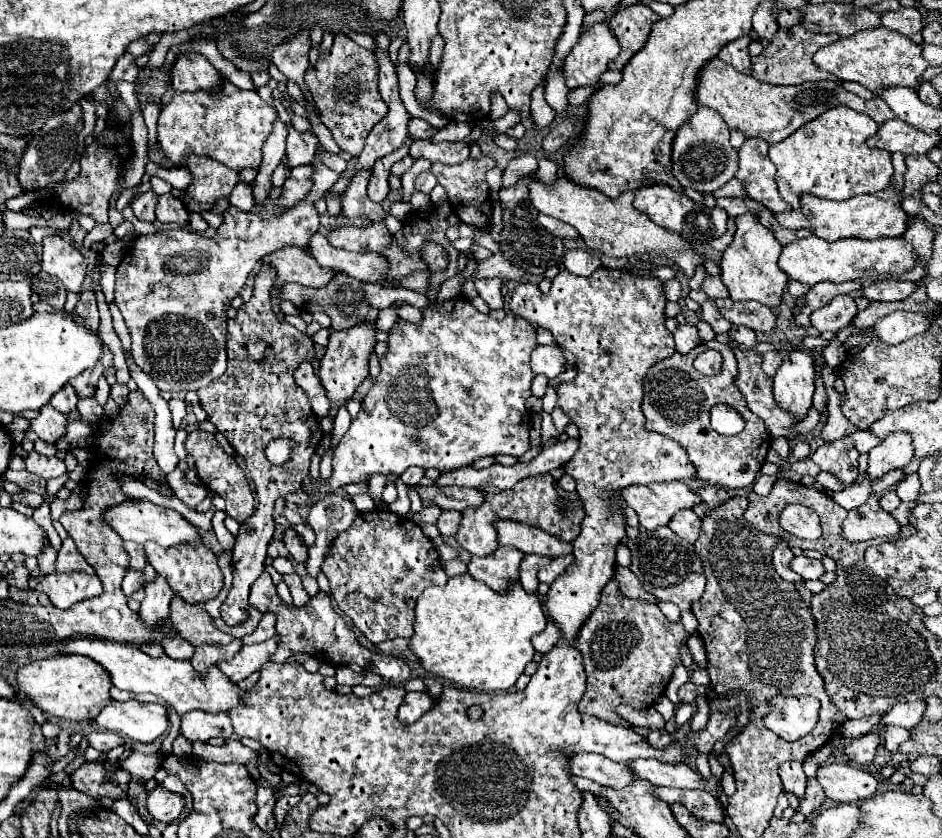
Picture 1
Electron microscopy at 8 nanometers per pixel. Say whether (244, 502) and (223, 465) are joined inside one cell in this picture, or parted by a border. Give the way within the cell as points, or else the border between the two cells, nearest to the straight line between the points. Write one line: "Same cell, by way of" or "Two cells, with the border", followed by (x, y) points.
Same cell, by way of (239, 480)

